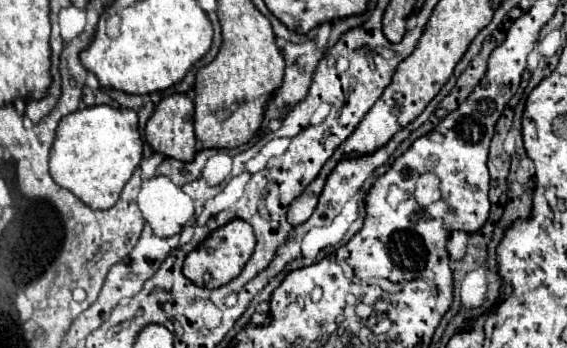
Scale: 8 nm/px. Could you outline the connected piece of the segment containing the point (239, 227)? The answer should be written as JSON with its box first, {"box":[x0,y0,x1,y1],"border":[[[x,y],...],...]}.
{"box":[183,218,255,288],"border":[[[233,218],[231,222],[227,222],[227,226],[215,228],[193,252],[187,254],[183,262],[183,274],[185,278],[189,278],[191,282],[199,286],[219,288],[227,284],[229,280],[233,280],[235,276],[239,276],[249,256],[253,254],[253,248],[255,248],[255,236],[253,236],[251,226],[239,218]]]}

